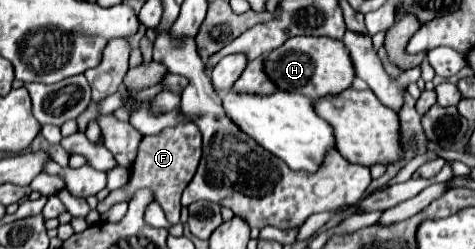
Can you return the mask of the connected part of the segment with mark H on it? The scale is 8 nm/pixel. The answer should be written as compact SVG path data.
M291 37L287 43L265 55L265 71L273 83L283 91L295 91L309 99L335 95L351 87L355 79L353 61L349 51L339 39L331 37Z

